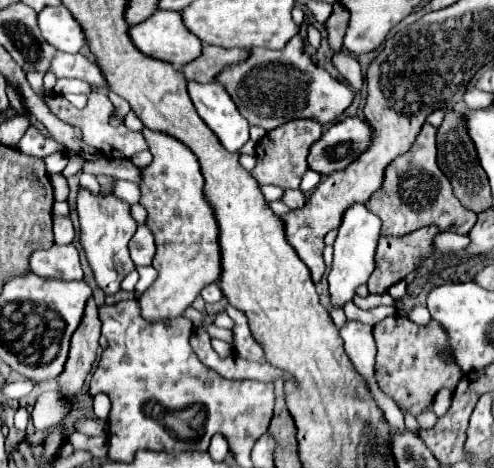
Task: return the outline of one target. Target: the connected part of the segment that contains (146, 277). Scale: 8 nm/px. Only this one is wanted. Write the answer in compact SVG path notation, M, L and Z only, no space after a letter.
M146 266L146 268L136 268L138 274L140 274L140 280L136 284L136 292L142 294L154 280L156 280L156 270L152 266Z

